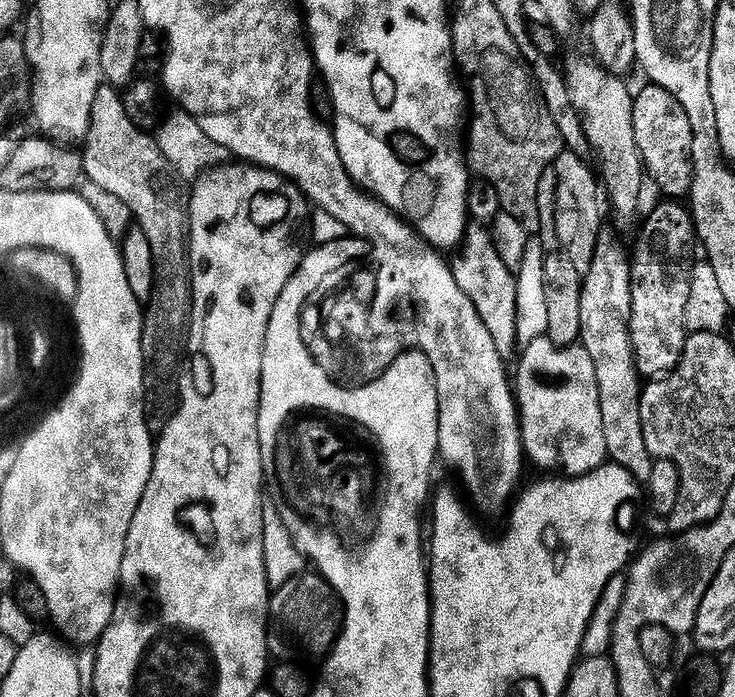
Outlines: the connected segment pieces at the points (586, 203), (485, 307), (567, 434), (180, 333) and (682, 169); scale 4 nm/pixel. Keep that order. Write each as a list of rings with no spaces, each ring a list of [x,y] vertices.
[[[562,150],[556,155],[554,165],[556,169],[556,213],[554,214],[554,226],[558,234],[558,242],[560,243],[559,251],[570,258],[570,262],[574,262],[574,270],[584,273],[590,266],[590,258],[594,254],[594,246],[596,238],[602,231],[600,225],[600,200],[596,197],[596,188],[598,192],[598,176],[595,171],[592,172],[589,161],[578,158],[578,154]]]
[[[469,223],[464,230],[464,238],[459,245],[460,261],[455,261],[452,273],[462,286],[462,290],[474,302],[474,310],[478,310],[478,318],[482,318],[482,326],[486,326],[498,354],[511,357],[518,348],[516,331],[514,330],[514,310],[516,309],[516,278],[513,269],[498,258],[498,250],[492,245],[492,234],[487,227]]]
[[[547,334],[534,338],[529,344],[519,349],[520,361],[516,364],[516,376],[514,372],[514,395],[516,398],[516,411],[520,417],[520,442],[524,445],[524,454],[529,461],[532,460],[540,468],[549,468],[552,474],[563,474],[565,476],[581,476],[587,472],[593,472],[599,464],[605,463],[608,455],[605,435],[602,432],[602,415],[598,402],[598,382],[594,378],[594,362],[590,362],[590,354],[578,342],[574,344],[555,344]]]
[[[107,82],[101,83],[100,89],[94,94],[88,134],[82,144],[82,172],[102,191],[121,200],[136,215],[135,223],[146,234],[146,242],[150,242],[150,254],[154,258],[154,290],[142,312],[140,341],[144,355],[144,415],[148,418],[148,431],[158,434],[178,408],[178,373],[186,356],[188,326],[192,323],[192,274],[188,266],[186,192],[185,189],[184,192],[180,189],[181,181],[169,166],[155,139],[126,114],[121,93]]]
[[[644,82],[640,89],[635,89],[632,97],[630,122],[634,126],[634,142],[647,179],[649,176],[664,191],[665,197],[687,197],[692,190],[692,131],[690,130],[690,118],[686,118],[686,110],[682,110],[678,98],[674,98],[670,90],[662,90],[662,86]]]

